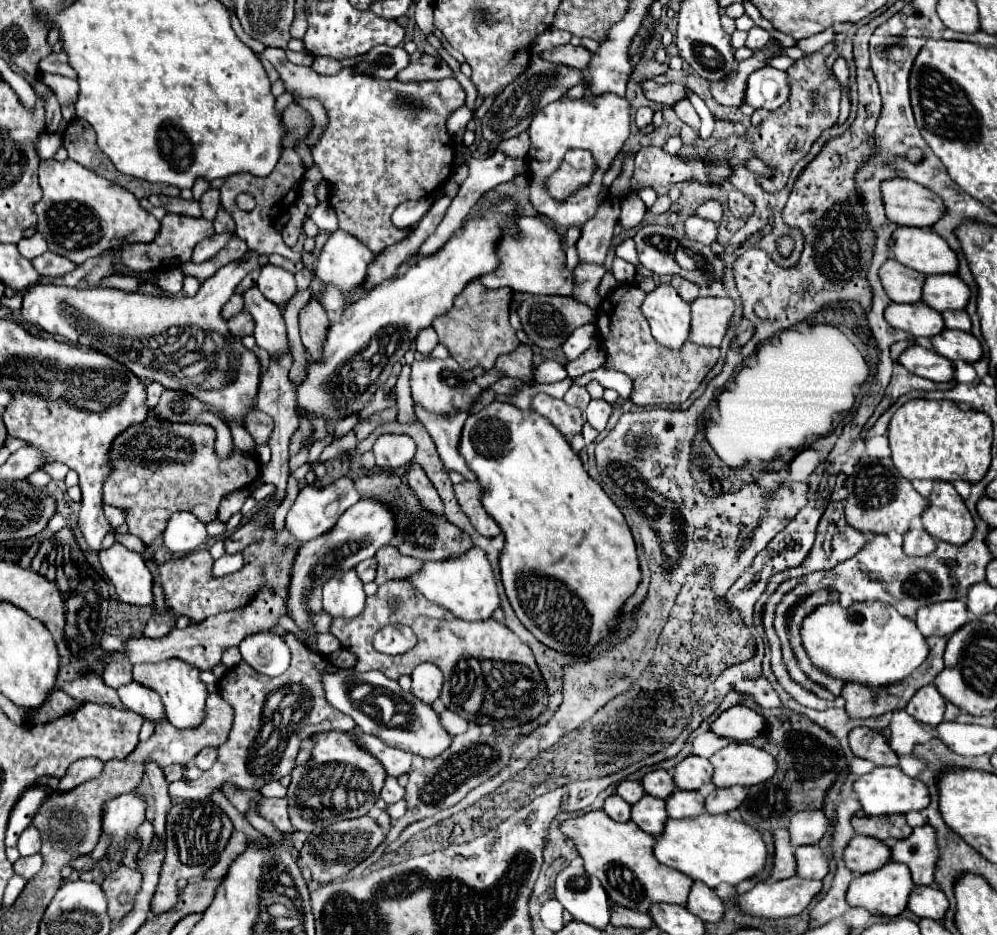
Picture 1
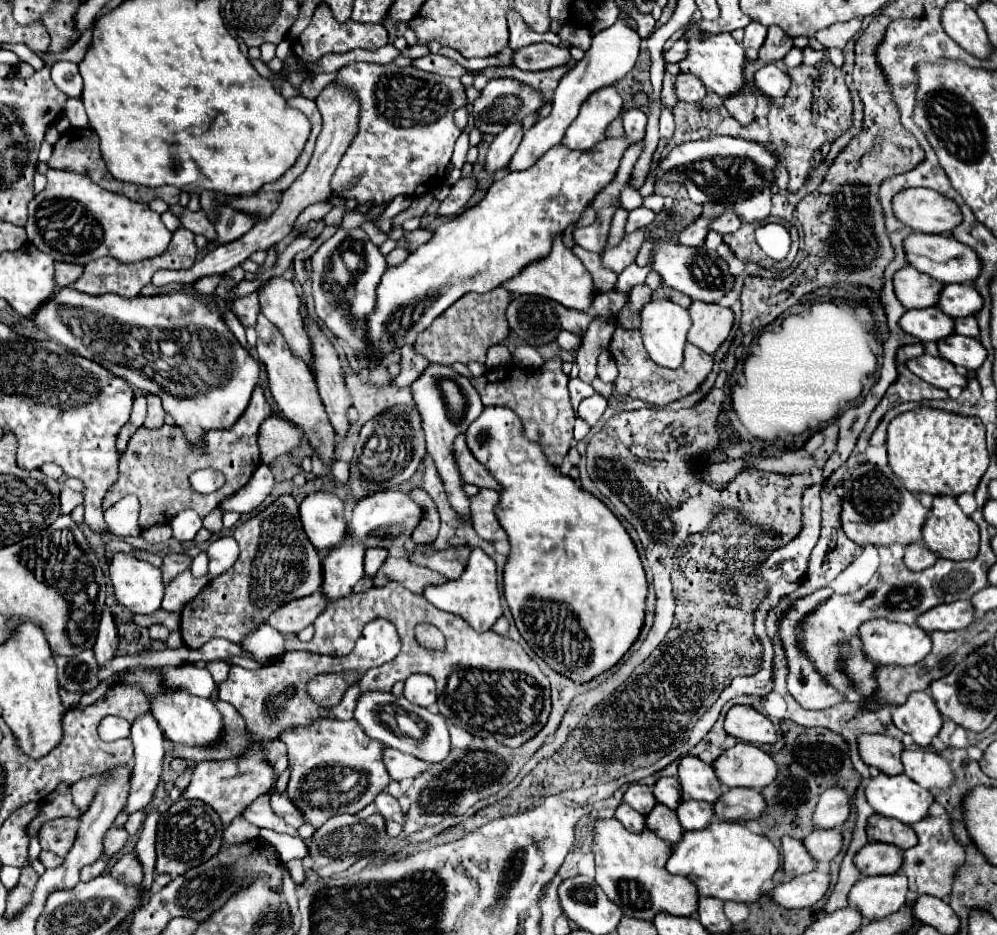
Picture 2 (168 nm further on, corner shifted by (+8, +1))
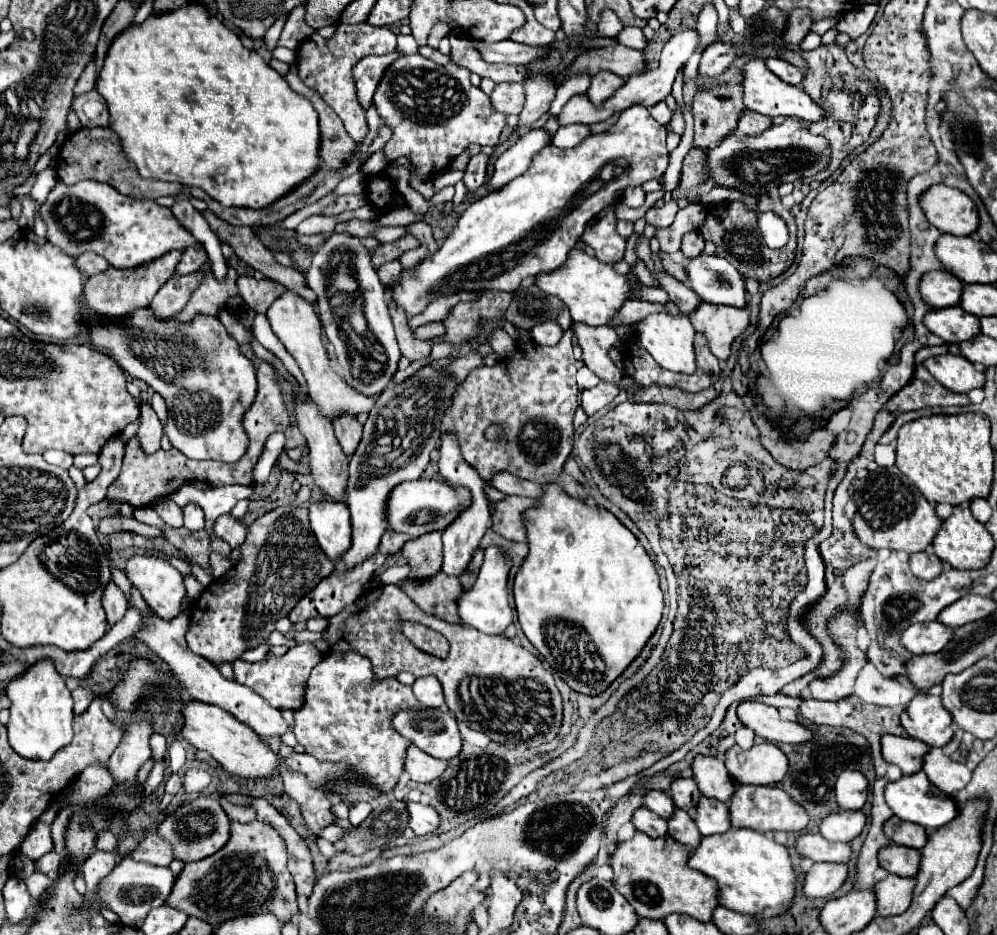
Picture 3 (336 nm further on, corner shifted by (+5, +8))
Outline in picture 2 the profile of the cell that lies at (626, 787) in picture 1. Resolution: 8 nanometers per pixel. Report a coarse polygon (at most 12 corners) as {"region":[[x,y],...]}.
{"region":[[633,783],[623,793],[623,803],[641,815],[653,809],[651,787]]}

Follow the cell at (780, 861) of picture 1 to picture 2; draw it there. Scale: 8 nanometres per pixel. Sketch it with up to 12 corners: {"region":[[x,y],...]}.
{"region":[[781,837],[783,873],[795,877],[809,873],[817,863],[803,843]]}

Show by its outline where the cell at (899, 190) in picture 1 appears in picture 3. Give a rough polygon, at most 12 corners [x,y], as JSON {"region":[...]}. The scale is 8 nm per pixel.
{"region":[[936,184],[922,194],[928,222],[970,236],[978,208],[962,190]]}

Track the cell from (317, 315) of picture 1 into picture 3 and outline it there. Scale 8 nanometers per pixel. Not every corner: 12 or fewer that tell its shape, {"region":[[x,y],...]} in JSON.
{"region":[[348,416],[334,420],[342,450],[352,456],[362,440],[362,424]]}

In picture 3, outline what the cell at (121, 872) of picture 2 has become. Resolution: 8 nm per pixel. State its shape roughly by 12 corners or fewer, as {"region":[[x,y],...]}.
{"region":[[150,832],[130,856],[140,862],[170,866],[170,842]]}

